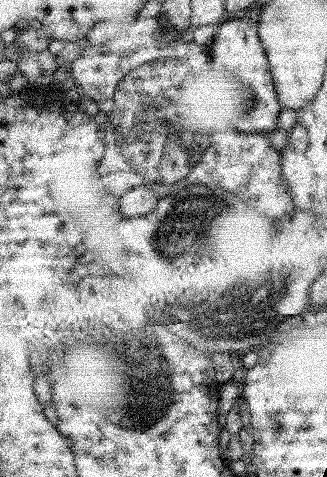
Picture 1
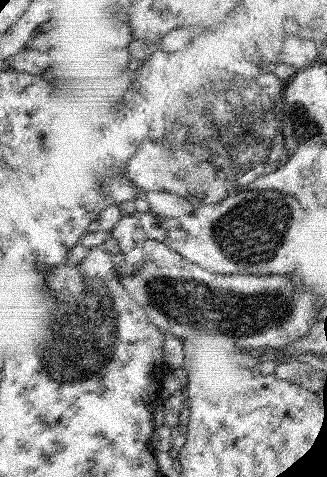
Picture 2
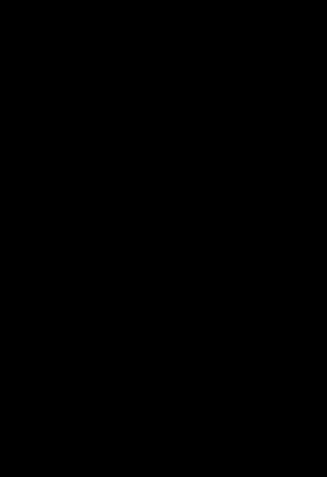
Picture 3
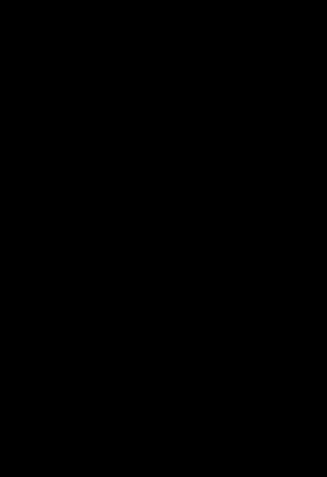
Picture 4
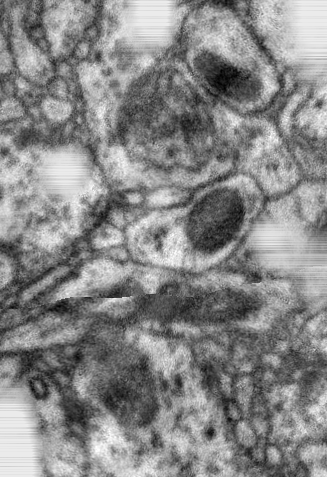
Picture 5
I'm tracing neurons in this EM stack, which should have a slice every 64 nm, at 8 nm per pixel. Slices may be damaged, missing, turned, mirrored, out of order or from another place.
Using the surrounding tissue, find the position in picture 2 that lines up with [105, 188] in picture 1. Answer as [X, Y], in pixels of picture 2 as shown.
[133, 175]

